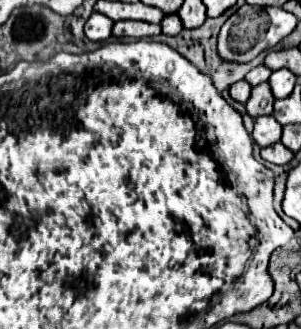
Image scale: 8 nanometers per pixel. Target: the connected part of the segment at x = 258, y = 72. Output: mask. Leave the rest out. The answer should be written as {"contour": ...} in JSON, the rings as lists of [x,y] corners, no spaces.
{"contour":[[[258,65],[258,67],[254,67],[254,69],[246,75],[246,81],[254,87],[254,85],[260,85],[260,83],[268,81],[270,75],[272,75],[272,71],[270,71],[266,65]]]}

